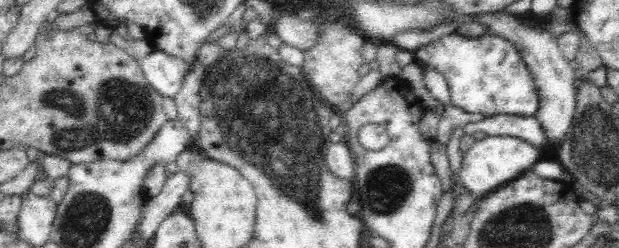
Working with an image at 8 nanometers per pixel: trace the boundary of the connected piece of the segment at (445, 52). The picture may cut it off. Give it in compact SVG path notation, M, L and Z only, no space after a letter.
M451 33L417 48L414 54L418 65L423 66L424 69L433 68L445 77L450 103L467 113L473 113L477 118L495 115L532 117L539 110L539 92L527 66L523 63L519 51L511 45L510 41L502 37L495 37L488 33L479 37L463 37L457 33Z

